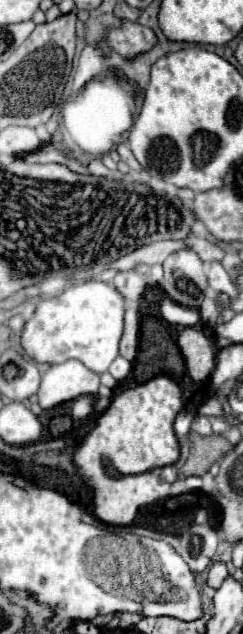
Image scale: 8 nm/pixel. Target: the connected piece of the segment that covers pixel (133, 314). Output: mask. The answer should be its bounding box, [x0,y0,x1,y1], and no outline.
[121,307,139,361]

